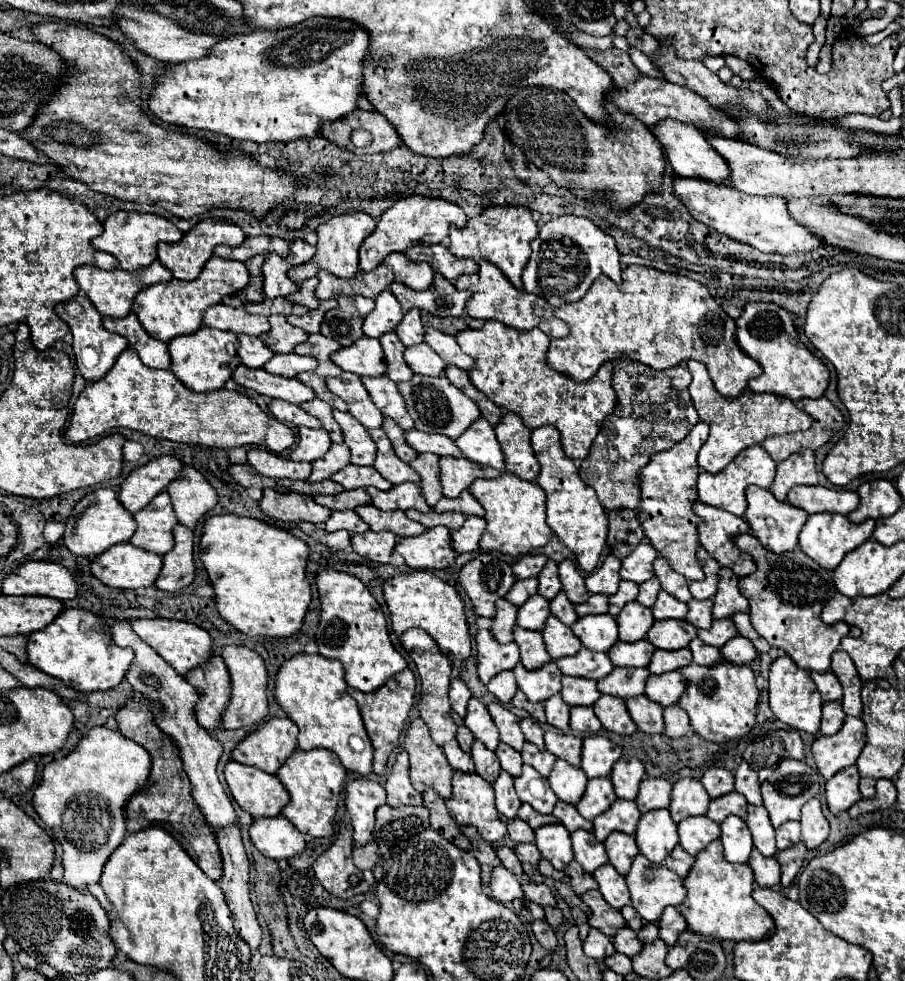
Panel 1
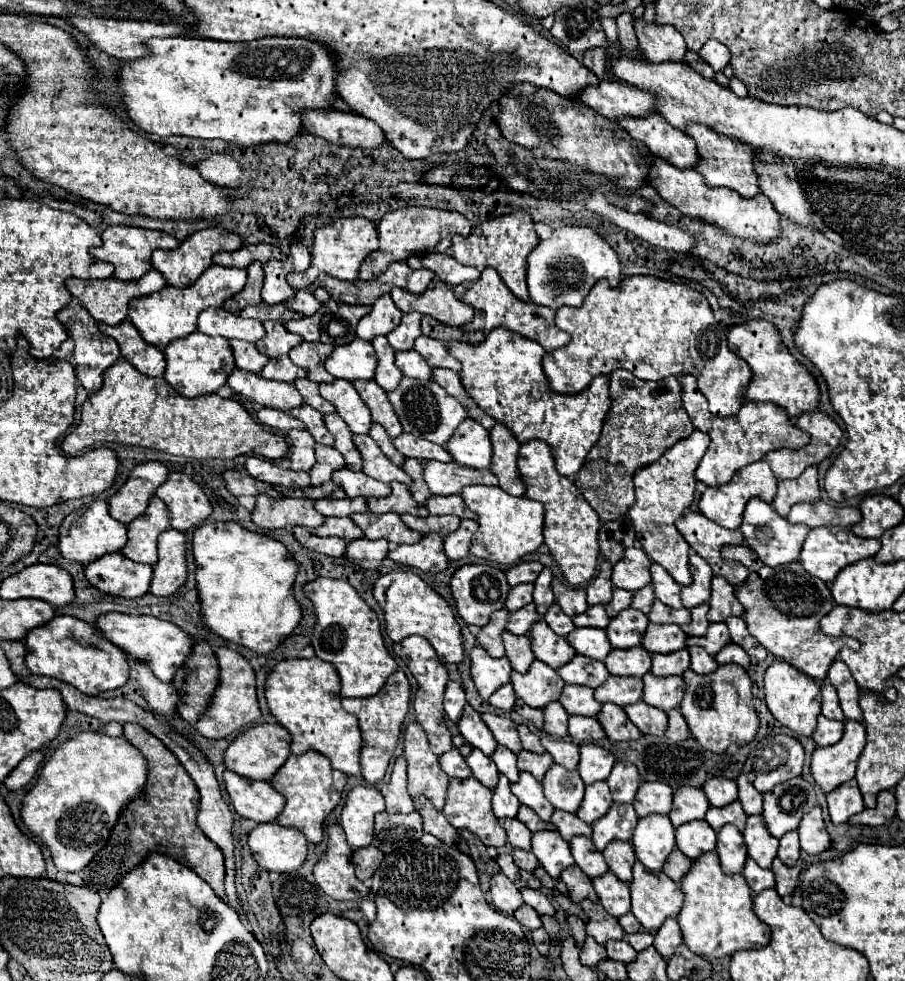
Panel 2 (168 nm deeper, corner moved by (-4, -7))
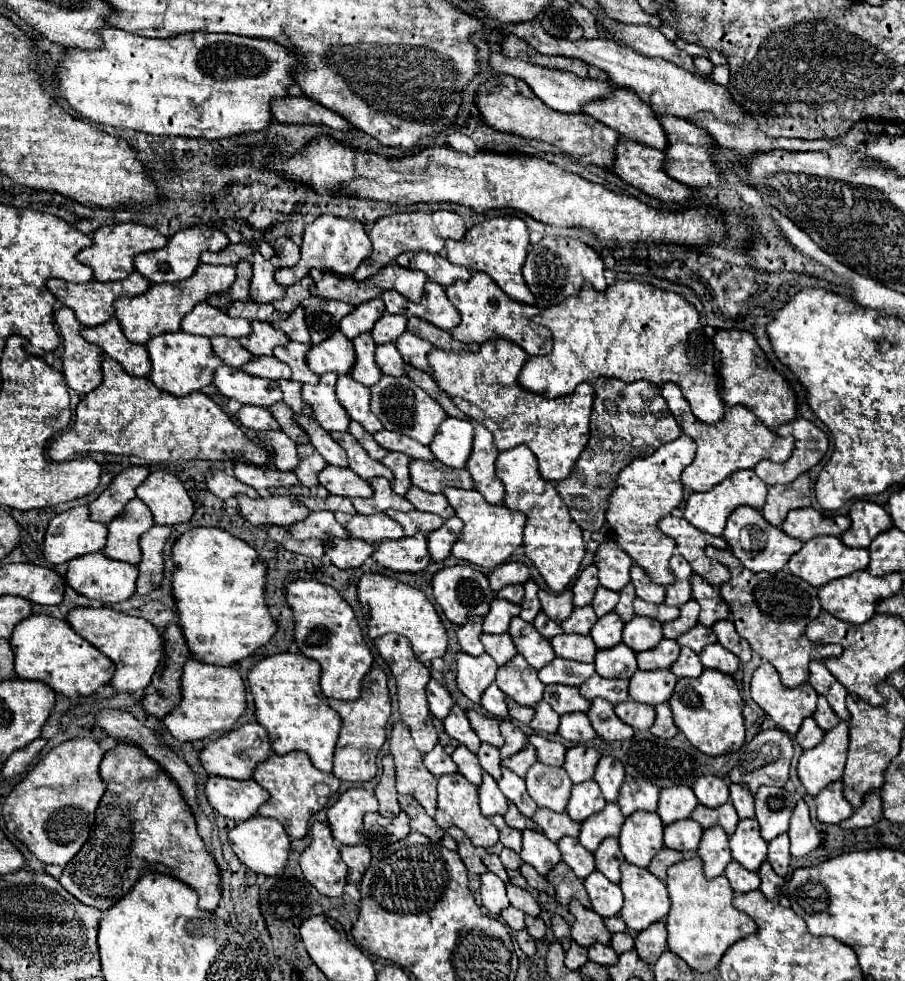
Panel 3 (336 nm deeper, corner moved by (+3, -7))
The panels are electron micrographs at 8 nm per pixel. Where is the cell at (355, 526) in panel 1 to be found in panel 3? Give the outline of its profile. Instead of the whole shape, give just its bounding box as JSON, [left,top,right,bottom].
[289,511,349,541]

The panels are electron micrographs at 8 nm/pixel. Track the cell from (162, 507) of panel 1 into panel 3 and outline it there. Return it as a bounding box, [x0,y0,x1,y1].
[105,499,155,565]

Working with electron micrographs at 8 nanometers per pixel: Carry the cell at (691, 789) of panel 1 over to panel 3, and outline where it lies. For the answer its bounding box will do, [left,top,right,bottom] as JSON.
[657,787,699,825]

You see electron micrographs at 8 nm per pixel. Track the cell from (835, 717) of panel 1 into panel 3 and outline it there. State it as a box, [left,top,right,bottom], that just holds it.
[795,717,825,749]

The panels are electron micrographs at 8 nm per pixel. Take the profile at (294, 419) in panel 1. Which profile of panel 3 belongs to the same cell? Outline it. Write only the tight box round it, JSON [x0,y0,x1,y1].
[237,405,279,431]

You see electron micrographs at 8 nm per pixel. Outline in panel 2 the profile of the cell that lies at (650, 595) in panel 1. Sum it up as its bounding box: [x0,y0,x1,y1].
[632,585,654,613]

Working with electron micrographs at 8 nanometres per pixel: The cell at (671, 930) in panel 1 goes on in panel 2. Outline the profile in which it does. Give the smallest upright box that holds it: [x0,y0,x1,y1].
[654,919,682,959]

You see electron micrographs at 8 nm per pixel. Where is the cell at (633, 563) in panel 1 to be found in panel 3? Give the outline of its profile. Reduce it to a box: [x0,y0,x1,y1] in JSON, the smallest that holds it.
[595,545,633,591]

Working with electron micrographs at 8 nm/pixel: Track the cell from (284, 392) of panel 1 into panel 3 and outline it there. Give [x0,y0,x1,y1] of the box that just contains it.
[213,365,283,407]

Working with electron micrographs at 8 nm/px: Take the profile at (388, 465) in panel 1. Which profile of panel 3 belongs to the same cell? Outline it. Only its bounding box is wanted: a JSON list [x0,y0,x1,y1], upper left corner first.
[331,433,395,481]

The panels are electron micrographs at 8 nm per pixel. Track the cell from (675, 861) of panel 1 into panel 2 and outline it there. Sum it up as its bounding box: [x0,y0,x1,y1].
[662,849,692,881]

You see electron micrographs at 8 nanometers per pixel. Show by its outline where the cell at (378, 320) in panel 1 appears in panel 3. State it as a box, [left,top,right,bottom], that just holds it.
[341,299,385,339]

